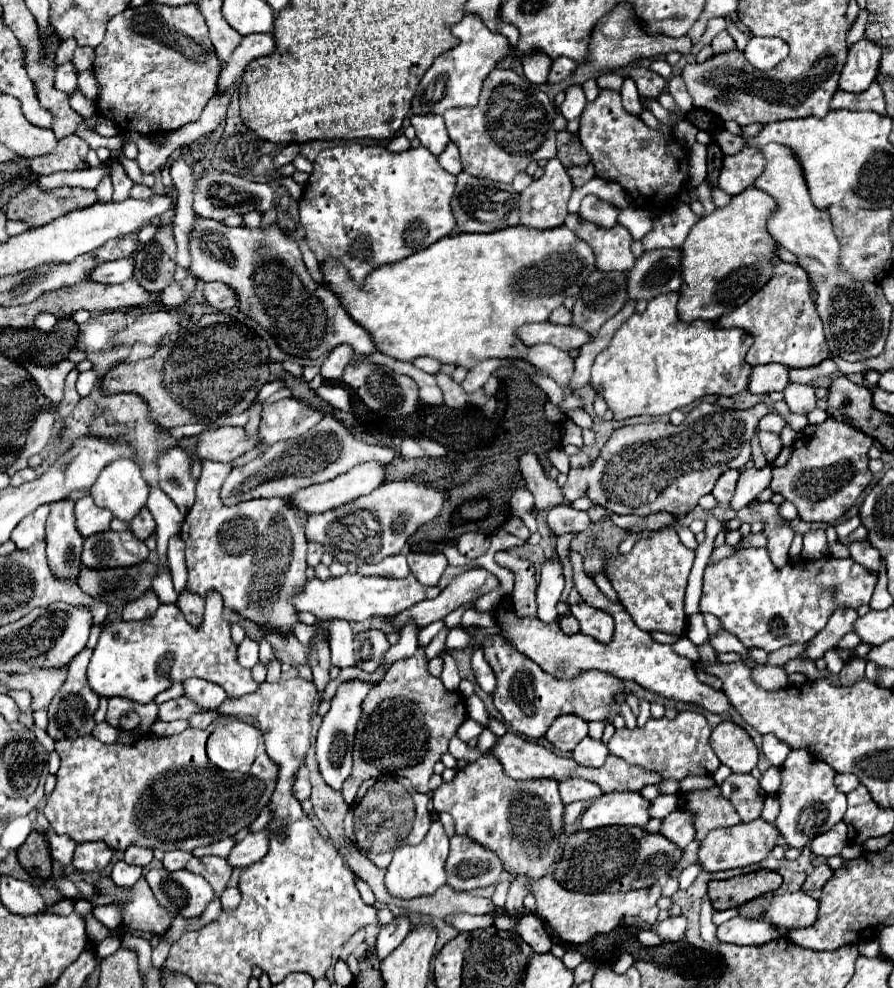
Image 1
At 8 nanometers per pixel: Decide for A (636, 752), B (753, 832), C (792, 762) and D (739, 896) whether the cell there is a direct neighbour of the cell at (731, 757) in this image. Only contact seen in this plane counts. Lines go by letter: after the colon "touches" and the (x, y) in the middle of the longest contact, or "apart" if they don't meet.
A: touches (713, 749)
B: apart
C: apart
D: apart

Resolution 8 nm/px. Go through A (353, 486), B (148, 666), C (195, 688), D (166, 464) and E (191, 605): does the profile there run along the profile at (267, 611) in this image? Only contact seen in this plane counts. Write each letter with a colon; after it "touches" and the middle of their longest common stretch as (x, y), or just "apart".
A: touches (297, 506)
B: touches (218, 595)
C: apart
D: touches (194, 497)
E: touches (194, 592)

